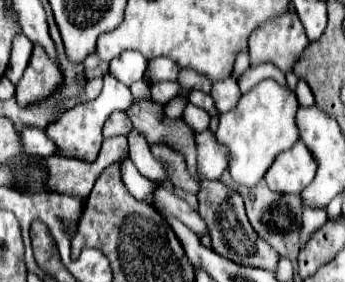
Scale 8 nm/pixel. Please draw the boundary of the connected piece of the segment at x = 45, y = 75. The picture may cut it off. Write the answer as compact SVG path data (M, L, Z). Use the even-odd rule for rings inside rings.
M39 47L33 49L33 57L17 83L17 103L21 107L35 105L47 97L51 97L59 87L63 85L63 75L61 71L39 51Z

